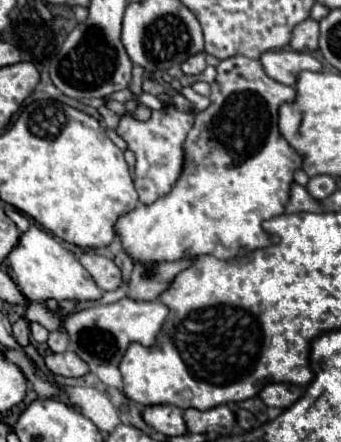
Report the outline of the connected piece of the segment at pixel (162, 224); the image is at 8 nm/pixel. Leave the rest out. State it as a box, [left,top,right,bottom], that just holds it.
[115,56,303,262]

